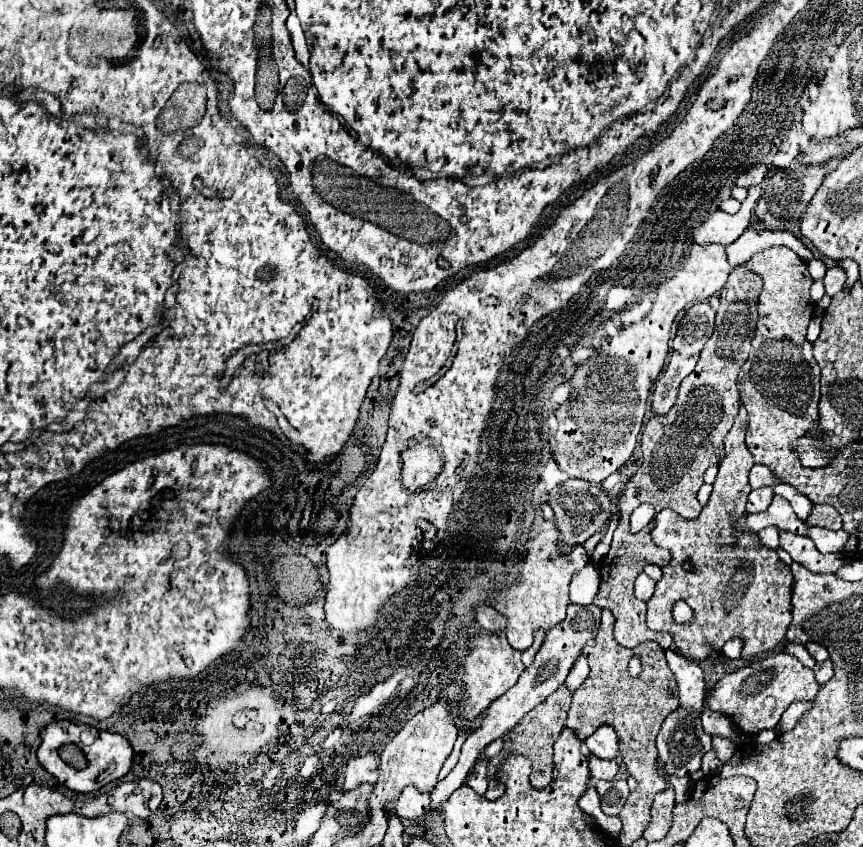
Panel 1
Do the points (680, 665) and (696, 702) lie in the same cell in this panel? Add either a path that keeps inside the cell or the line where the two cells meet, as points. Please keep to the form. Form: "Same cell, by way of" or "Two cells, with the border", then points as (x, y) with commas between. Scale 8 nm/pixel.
Same cell, by way of (697, 698)

